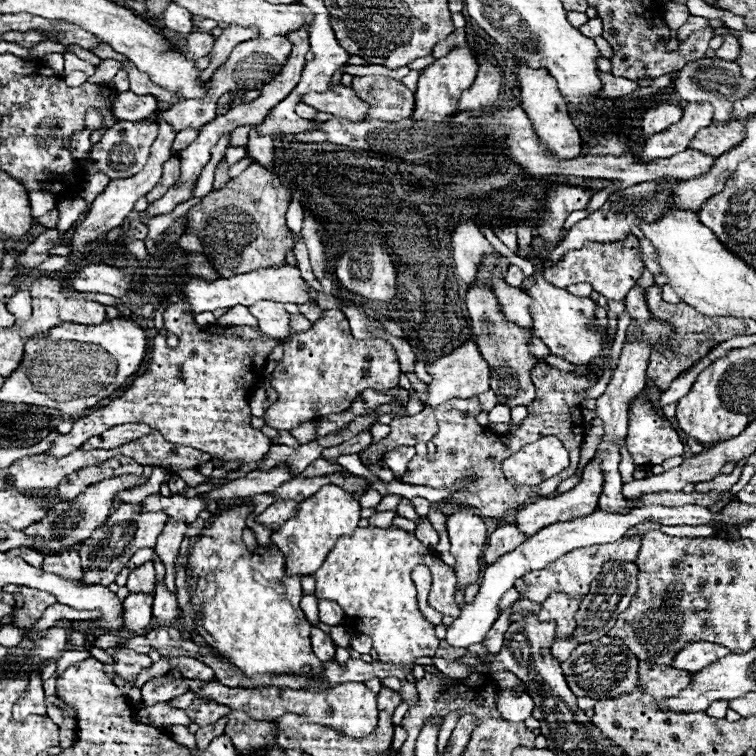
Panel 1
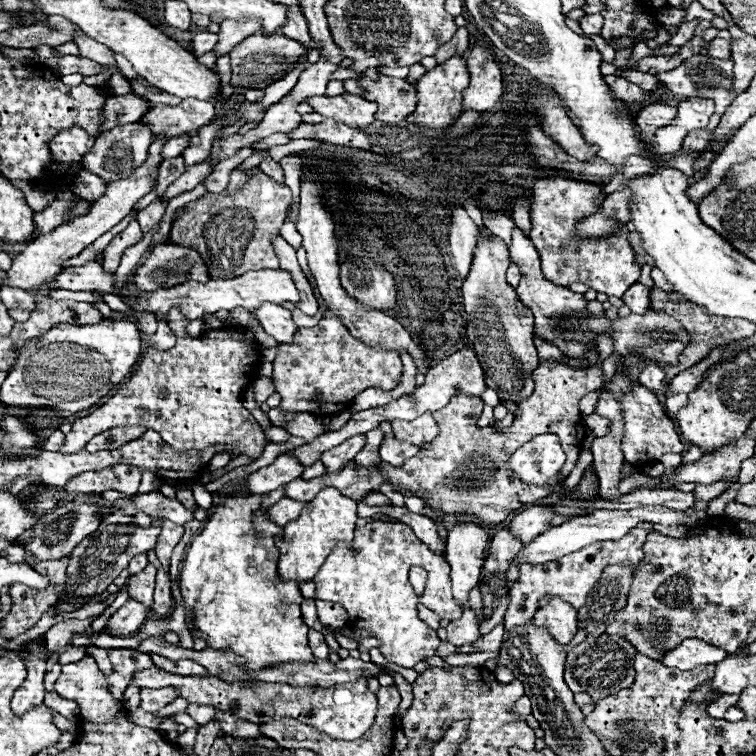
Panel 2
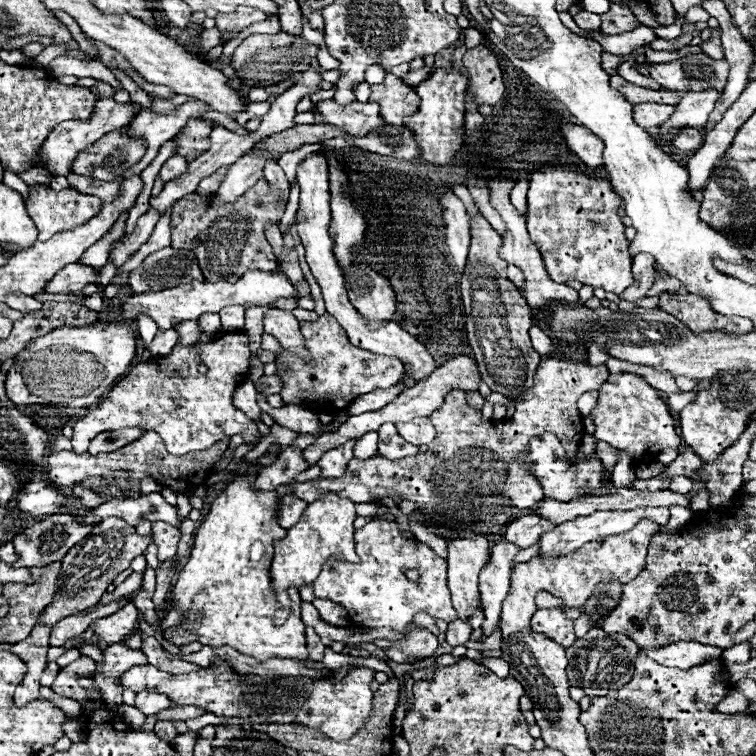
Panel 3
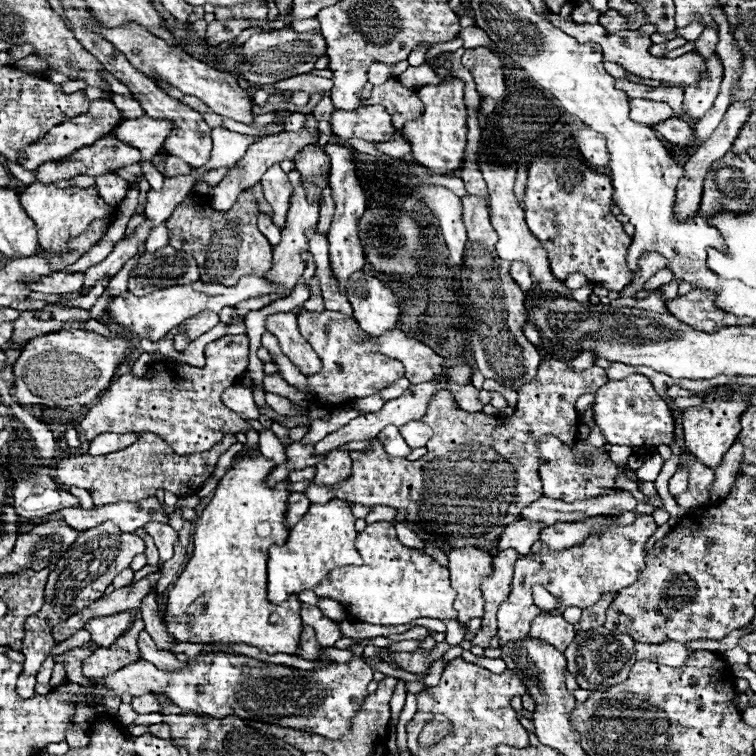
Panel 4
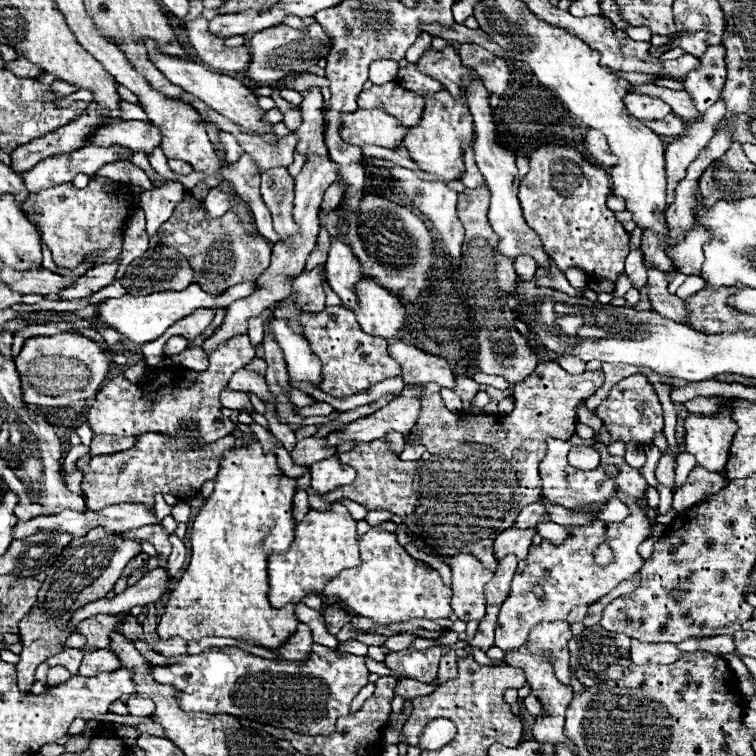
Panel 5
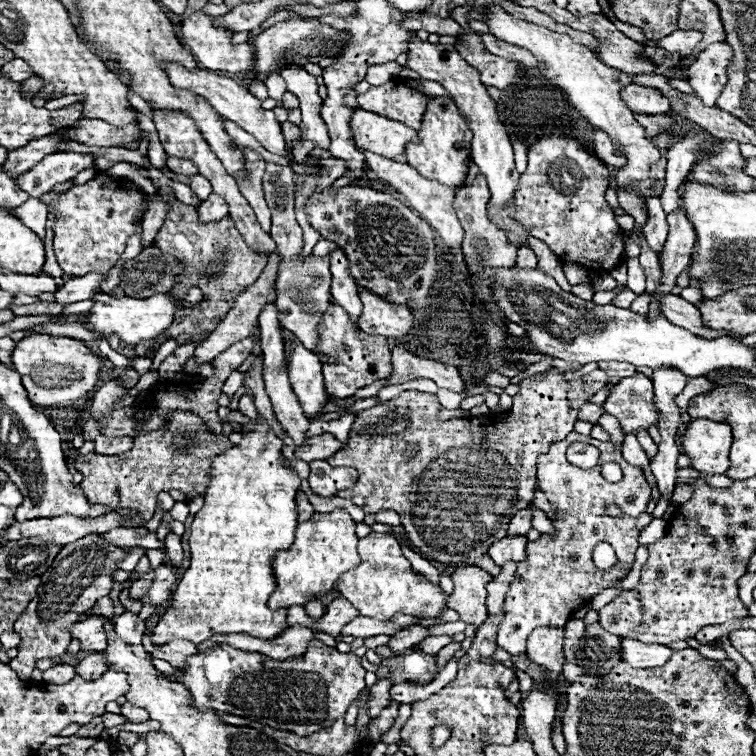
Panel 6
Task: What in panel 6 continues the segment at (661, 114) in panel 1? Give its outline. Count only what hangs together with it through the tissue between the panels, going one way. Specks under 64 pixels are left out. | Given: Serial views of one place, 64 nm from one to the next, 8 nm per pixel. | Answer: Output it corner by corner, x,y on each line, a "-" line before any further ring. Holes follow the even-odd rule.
630,84
622,92
622,100
632,112
638,112
638,114
668,114
670,112
670,100
658,94
656,88

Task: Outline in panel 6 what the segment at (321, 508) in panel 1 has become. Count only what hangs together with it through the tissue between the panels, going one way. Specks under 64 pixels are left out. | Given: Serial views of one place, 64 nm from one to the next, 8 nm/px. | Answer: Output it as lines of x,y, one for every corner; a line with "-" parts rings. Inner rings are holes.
336,508
328,514
312,514
310,520
300,522
296,528
296,540
286,552
278,552
272,560
276,588
268,600
272,610
304,606
310,598
326,596
340,574
356,568
360,556
356,552
358,536
354,532
356,522
344,508

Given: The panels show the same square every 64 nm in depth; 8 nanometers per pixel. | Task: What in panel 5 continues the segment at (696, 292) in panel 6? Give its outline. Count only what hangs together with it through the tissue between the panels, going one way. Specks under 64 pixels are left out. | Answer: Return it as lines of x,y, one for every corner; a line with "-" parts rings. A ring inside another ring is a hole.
686,278
686,282
676,290
676,296
680,298
690,298
696,294
700,288
706,288
706,282
702,278

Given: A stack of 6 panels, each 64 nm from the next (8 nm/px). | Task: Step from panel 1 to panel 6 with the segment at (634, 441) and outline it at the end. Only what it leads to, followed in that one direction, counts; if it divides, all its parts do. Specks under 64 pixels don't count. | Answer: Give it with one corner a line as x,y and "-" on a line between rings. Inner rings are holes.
636,374
630,378
620,380
614,390
610,392
608,400
602,404
606,414
612,414
618,418
620,428
624,434
636,434
638,430
648,430
650,426
658,426
658,410
654,404
654,388
652,388
652,380
646,378
644,374

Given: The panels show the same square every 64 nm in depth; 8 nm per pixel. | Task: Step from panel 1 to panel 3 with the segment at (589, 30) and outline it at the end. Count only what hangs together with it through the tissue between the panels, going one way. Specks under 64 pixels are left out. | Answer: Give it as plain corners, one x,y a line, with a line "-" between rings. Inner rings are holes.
580,10
580,14
574,16
574,20
582,30
600,30
600,24
602,24
598,14
592,14
592,12
586,12
586,10

